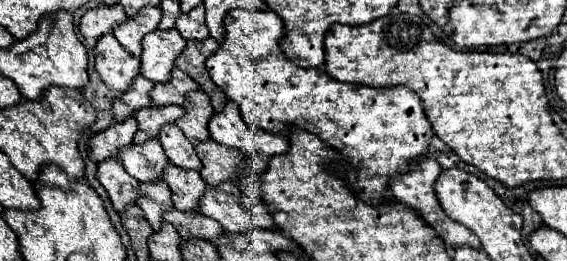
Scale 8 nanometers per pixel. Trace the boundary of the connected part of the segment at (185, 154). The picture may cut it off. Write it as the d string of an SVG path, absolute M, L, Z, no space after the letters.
M168 124L160 130L160 144L174 166L200 172L202 162L194 150L194 144L180 132L176 124Z

